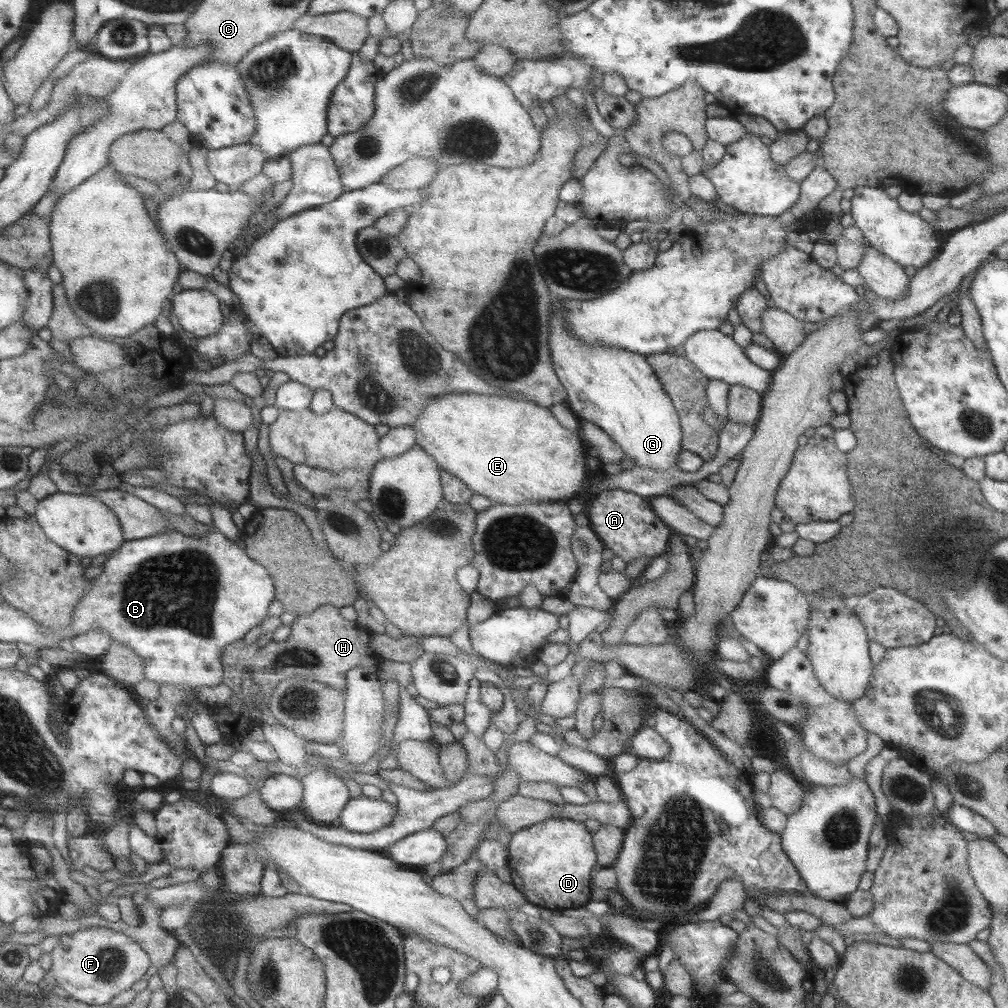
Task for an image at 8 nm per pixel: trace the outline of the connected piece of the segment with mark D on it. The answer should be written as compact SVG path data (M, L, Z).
M551 818L512 835L508 850L508 868L512 883L528 898L528 902L552 911L581 913L593 892L591 868L595 852L591 832L583 822L569 818Z

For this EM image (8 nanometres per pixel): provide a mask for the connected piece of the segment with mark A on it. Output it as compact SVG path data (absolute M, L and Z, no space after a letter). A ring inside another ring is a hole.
M623 489L603 490L591 497L588 508L589 525L603 546L610 548L627 564L639 556L651 558L663 555L672 531L661 522L651 508L649 499Z

